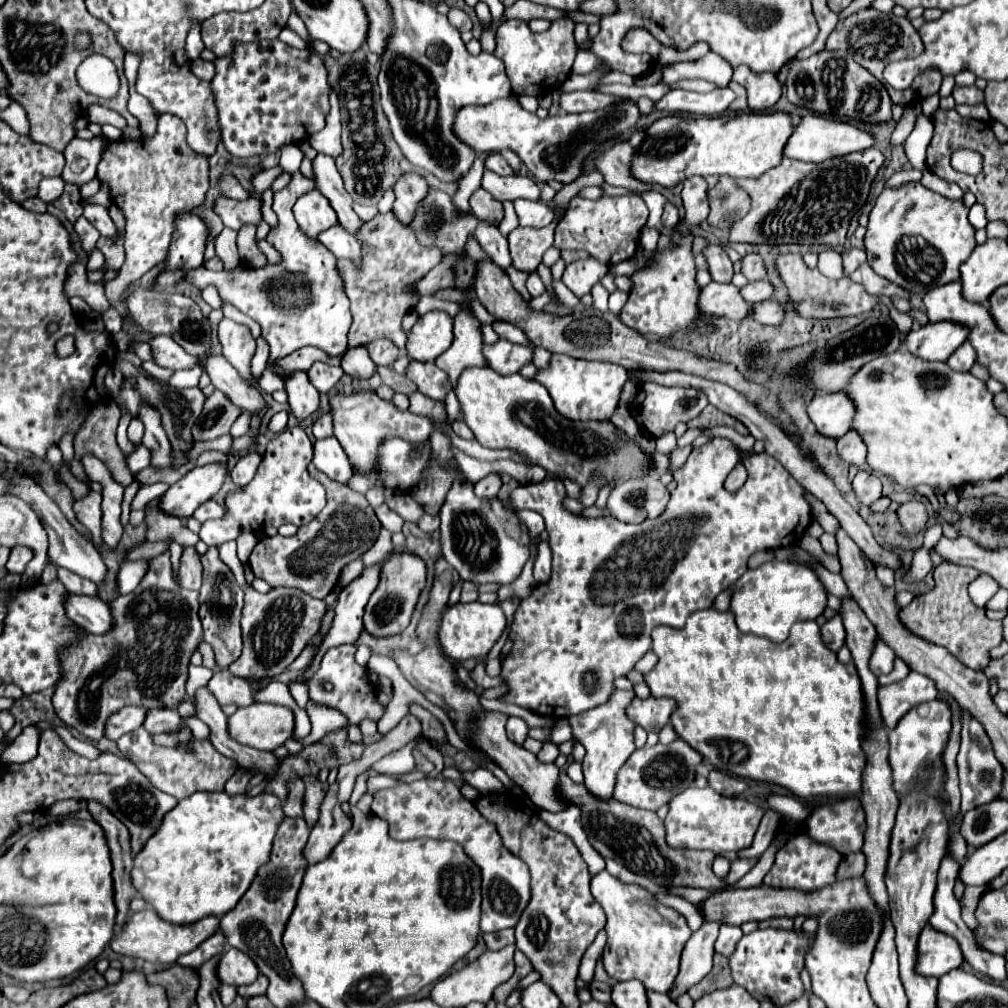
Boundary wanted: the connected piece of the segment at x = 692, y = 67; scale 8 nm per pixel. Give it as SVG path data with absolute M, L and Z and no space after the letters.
M707 53L697 61L663 65L663 81L675 83L679 79L705 79L717 87L729 87L733 69L715 53Z

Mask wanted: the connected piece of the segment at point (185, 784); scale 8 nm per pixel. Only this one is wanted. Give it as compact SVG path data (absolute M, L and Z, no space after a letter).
M139 727L127 735L123 735L117 741L119 751L131 759L135 763L137 769L141 769L145 773L145 777L161 791L173 795L175 799L185 799L189 795L193 795L195 791L221 791L223 789L223 781L227 781L235 769L235 761L229 761L227 757L223 757L221 753L215 751L215 747L211 745L211 741L193 741L191 749L193 753L185 751L185 749L177 749L177 747L157 747L151 741L151 735Z

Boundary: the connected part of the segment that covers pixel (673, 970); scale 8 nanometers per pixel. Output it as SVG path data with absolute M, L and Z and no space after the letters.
M601 871L591 879L591 893L607 915L607 947L601 959L609 977L617 981L639 979L645 989L667 993L679 971L679 957L683 945L693 933L685 917L675 909L663 905L649 905L649 899L653 897L645 889L621 883L607 871Z

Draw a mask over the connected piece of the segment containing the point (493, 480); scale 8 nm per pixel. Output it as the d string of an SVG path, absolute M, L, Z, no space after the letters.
M495 473L487 475L485 479L477 481L473 485L473 489L475 489L475 495L479 495L481 499L495 499L497 493L499 493L499 489L501 489L501 479Z

